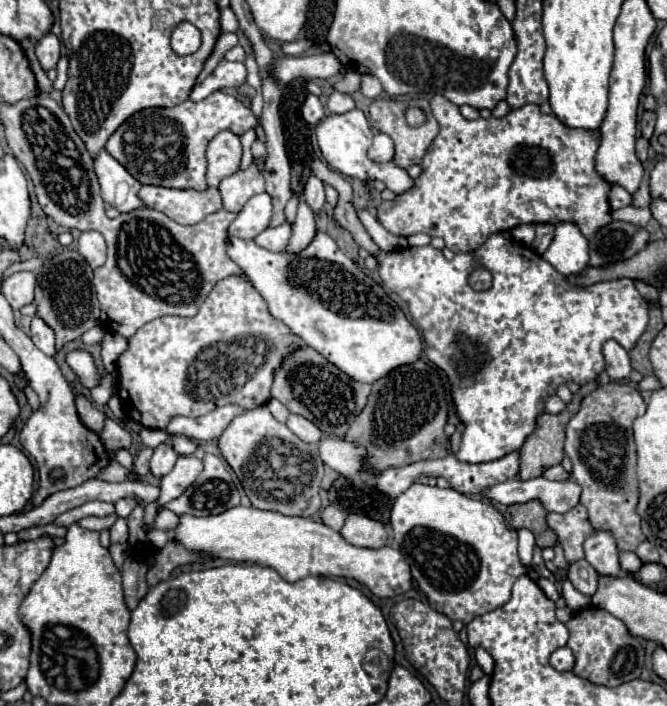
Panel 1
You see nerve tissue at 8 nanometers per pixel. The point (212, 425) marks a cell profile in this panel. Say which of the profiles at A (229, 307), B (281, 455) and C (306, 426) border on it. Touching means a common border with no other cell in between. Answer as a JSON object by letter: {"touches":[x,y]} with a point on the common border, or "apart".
{"A":{"touches":[206,413]},"B":{"touches":[229,423]},"C":"apart"}

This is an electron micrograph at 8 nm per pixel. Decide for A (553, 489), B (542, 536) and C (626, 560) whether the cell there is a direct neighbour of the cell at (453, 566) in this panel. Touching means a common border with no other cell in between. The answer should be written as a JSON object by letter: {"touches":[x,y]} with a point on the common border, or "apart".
{"A":{"touches":[483,499]},"B":{"touches":[509,524]},"C":"apart"}

